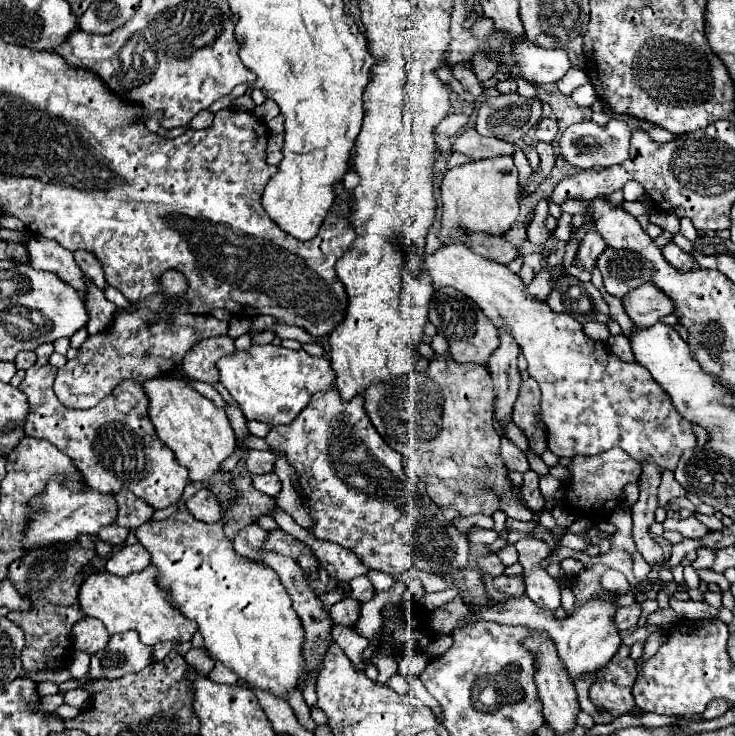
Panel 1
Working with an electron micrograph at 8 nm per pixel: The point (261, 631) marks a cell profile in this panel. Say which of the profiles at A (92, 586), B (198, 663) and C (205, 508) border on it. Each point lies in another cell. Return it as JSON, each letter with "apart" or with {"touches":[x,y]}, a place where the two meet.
{"A":{"touches":[169,600]},"B":{"touches":[209,653]},"C":{"touches":[200,519]}}

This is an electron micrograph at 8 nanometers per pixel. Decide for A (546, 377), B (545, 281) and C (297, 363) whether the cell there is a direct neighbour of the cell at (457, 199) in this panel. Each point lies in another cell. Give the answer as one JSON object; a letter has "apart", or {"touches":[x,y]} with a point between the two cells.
{"A":{"touches":[454,243]},"B":"apart","C":"apart"}

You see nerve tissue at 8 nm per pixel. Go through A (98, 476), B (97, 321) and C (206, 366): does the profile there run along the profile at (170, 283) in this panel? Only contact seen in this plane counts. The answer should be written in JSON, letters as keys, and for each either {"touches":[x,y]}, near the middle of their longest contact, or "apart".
{"A":{"touches":[90,407]},"B":{"touches":[107,326]},"C":{"touches":[197,343]}}

